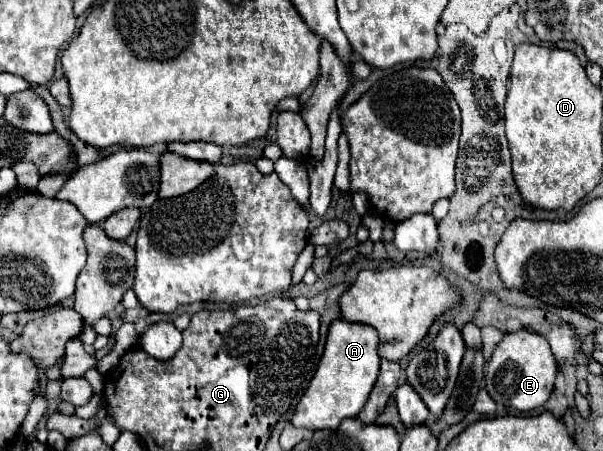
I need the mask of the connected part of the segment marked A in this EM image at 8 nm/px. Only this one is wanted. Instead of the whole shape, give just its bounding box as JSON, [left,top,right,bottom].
[292,319,380,429]

